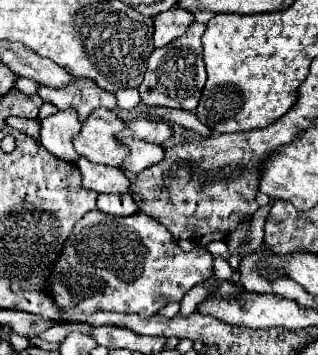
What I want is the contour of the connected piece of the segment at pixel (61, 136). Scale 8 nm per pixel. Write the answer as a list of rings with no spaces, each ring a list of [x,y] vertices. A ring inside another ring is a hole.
[[[59,111],[41,121],[41,145],[55,155],[57,159],[77,163],[79,155],[73,147],[73,139],[79,135],[81,123],[77,113],[73,111]]]

